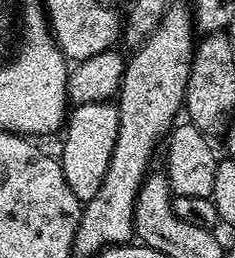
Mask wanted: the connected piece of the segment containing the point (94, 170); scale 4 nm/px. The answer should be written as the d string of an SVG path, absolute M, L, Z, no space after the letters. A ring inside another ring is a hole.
M104 100L75 105L66 117L66 127L62 132L64 145L58 151L58 159L66 186L70 186L74 198L81 202L94 198L102 187L102 180L106 178L110 154L114 154L114 142L118 142L119 113L120 109L115 103Z

